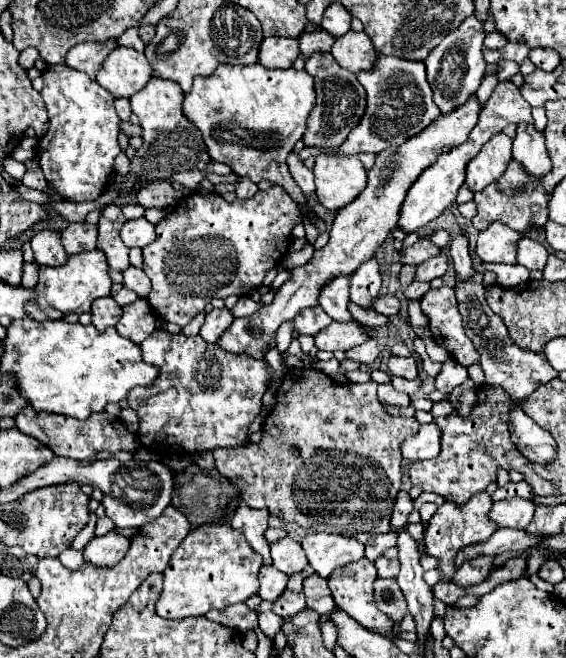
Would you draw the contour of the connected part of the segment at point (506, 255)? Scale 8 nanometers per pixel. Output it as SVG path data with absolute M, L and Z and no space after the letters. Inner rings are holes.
M492 222L484 232L478 234L476 252L484 262L516 264L516 248L522 236L504 224Z

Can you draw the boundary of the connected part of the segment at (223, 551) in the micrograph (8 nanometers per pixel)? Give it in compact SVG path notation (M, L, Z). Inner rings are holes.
M206 524L192 530L174 550L168 568L164 570L164 588L158 598L158 614L162 618L204 616L212 608L226 608L248 600L258 592L258 570L262 556L258 556L240 532L230 526Z

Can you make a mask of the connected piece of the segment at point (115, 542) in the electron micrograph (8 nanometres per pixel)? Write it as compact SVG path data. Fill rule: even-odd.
M108 532L104 536L96 536L90 540L82 552L84 560L94 564L96 568L110 568L116 566L128 552L130 540L118 532Z

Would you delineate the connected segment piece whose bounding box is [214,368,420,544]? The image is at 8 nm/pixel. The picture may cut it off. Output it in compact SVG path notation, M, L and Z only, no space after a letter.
M314 368L288 370L276 394L276 408L266 416L260 444L240 448L216 448L216 470L238 482L242 500L250 508L268 508L270 514L296 522L310 532L328 532L366 542L370 536L390 530L390 512L400 490L400 442L418 432L414 418L392 418L380 406L376 382L340 386Z

